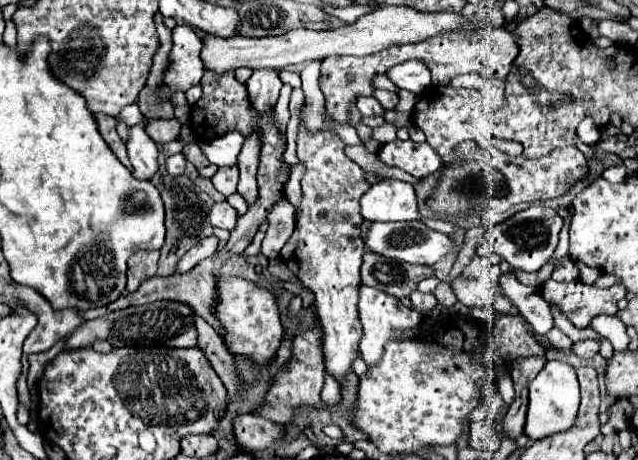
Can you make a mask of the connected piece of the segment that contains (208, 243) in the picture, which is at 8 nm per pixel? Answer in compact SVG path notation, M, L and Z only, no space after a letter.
M215 235L201 239L199 243L195 243L195 245L183 255L183 259L181 259L179 265L177 265L177 273L185 273L185 271L193 269L201 259L211 257L211 255L217 251L217 247L219 247L219 239L217 239Z

